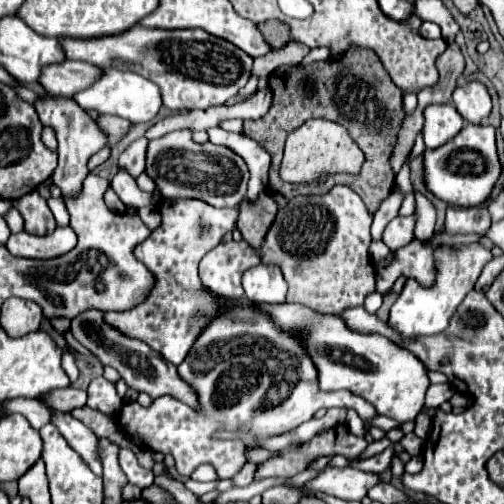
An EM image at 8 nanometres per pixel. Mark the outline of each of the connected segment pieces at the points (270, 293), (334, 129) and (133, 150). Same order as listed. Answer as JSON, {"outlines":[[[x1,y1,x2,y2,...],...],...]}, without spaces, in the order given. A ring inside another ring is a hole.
{"outlines":[[[258,264,246,270,242,278,242,286,244,286,246,298,252,302,276,304,276,302,286,300,286,282,278,266]],[[308,120,302,128,292,132,286,140,282,178,296,184,318,184,334,174,358,174,364,164,364,154,358,144,350,138,348,130,330,120]],[[138,138,136,142,132,142,120,156,120,168,126,170,132,176,138,176,140,172,144,172,146,150,148,150,148,140,146,138]]]}

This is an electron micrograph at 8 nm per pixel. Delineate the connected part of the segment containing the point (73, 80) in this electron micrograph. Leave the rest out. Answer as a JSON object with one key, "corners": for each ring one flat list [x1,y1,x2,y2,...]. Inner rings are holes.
{"corners":[[66,60,62,64,46,66,40,76,40,84,48,90,48,94,74,98,74,94,92,86,102,76,102,70,88,62]]}

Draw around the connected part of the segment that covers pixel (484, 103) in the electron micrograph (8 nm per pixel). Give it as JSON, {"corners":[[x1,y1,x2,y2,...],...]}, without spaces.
{"corners":[[468,82,464,86,458,86,454,90,452,104,460,112,460,116,470,124,482,124,492,110,490,94,480,82]]}

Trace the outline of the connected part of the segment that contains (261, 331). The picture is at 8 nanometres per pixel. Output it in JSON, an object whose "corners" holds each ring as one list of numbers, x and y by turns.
{"corners":[[234,300,234,306,228,306,224,316,212,320,212,324,202,332,202,336,192,346,186,360,178,366,178,374,182,374,182,378,186,378,186,382,190,382,190,386,198,390,198,410,170,396,162,396,152,400,150,406,140,406,138,402,122,402,122,412,118,412,118,422,130,438,140,440,142,444,146,440,146,444,154,452,172,454,176,460,176,470,182,476,190,476,194,468,200,464,212,464,220,478,234,478,242,470,242,466,248,462,246,454,256,446,246,444,240,438,216,440,212,434,220,430,246,434,256,440,266,440,298,428,302,422,310,420,320,408,334,408,334,406,354,408,365,424,378,415,369,402,356,394,350,394,346,390,322,392,318,388,316,368,308,358,308,354,302,350,302,346,294,338,288,338,288,334,280,332,264,314,254,310,252,304,246,302,246,306,240,306,240,300,238,306]]}

